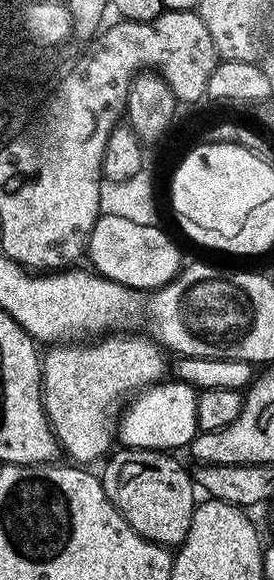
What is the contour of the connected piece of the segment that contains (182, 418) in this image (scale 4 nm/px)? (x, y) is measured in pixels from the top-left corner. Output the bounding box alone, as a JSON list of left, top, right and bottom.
[115,379,198,450]

